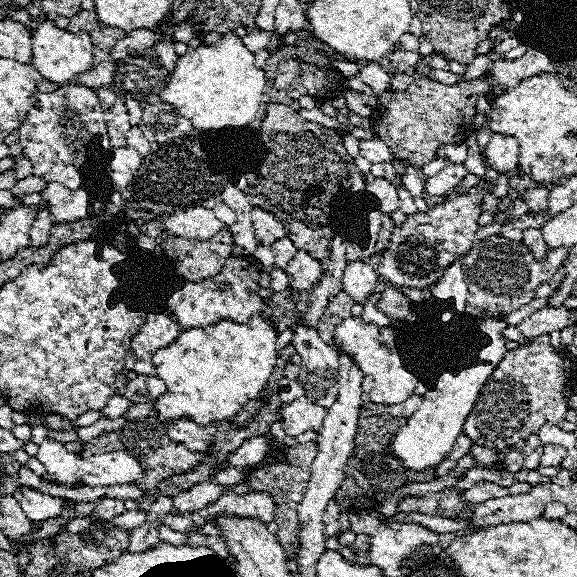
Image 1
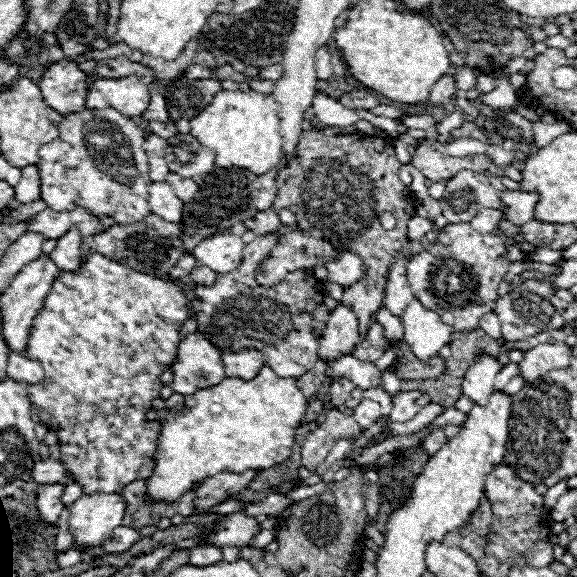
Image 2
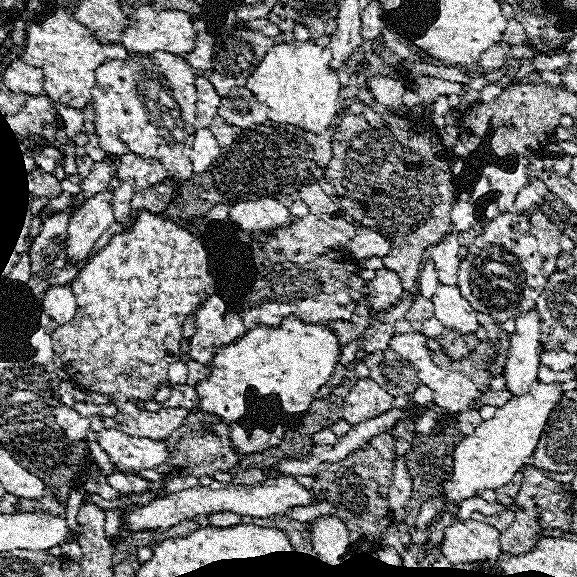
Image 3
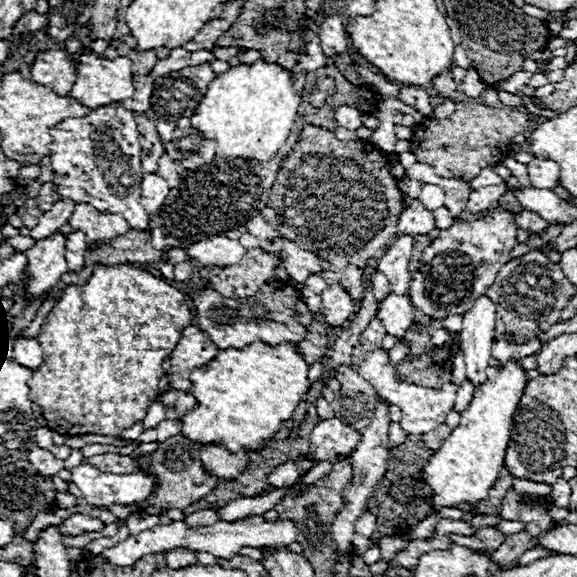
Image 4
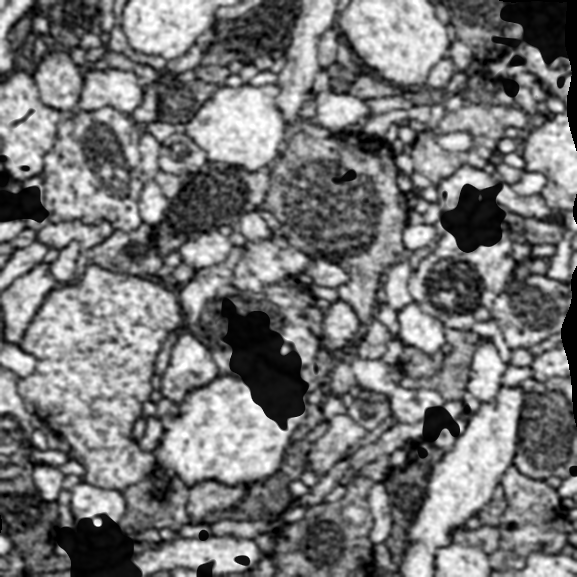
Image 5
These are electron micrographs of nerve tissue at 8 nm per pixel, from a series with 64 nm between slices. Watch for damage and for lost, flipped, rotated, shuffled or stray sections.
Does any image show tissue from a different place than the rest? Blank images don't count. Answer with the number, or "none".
none

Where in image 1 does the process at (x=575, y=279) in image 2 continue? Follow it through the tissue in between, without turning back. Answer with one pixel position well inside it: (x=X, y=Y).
(x=566, y=230)

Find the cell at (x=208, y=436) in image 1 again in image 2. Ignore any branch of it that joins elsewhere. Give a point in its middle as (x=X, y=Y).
(x=215, y=490)

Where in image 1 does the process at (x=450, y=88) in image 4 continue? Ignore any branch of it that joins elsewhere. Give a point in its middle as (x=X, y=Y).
(x=405, y=59)

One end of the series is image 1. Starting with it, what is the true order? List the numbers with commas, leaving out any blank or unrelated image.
1, 4, 3, 5, 2

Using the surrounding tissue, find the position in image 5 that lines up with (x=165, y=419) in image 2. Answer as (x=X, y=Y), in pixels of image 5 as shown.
(x=156, y=425)

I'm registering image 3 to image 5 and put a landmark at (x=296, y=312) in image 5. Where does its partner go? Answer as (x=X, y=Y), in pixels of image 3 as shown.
(x=339, y=282)

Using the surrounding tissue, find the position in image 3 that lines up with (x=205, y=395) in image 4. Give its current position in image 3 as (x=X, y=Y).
(x=231, y=368)

